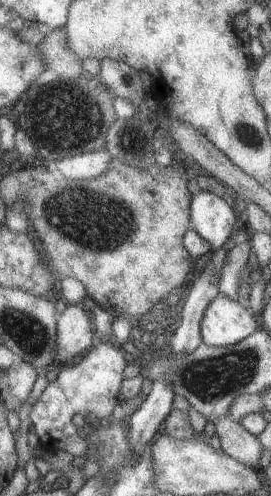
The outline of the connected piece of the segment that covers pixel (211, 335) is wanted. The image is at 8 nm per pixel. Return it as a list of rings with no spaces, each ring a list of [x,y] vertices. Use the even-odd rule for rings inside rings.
[[[219,294],[209,305],[202,321],[202,336],[213,347],[232,346],[255,331],[255,319],[249,311],[226,296]]]

